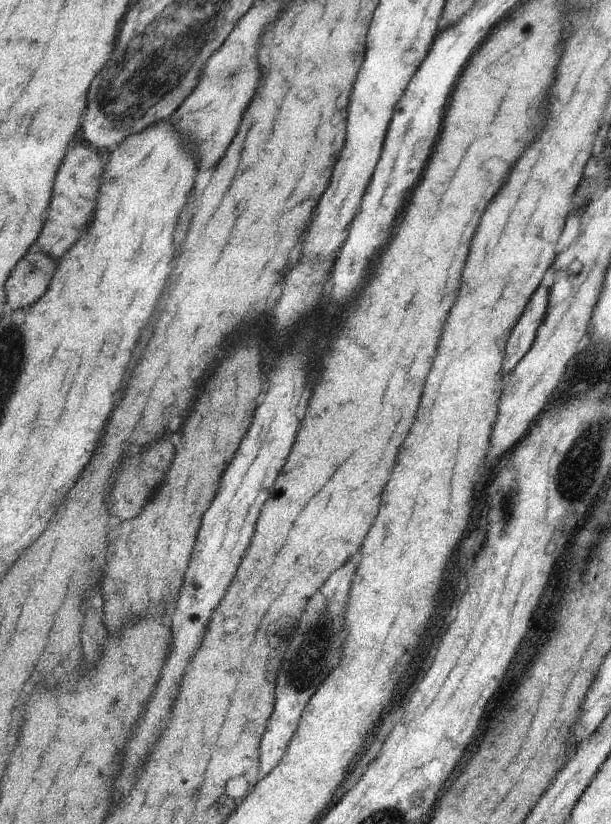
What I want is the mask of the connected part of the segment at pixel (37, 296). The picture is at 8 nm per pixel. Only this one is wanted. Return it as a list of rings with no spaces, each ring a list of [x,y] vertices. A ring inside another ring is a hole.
[[[27,258],[21,260],[21,264],[17,264],[17,272],[13,272],[7,284],[9,304],[13,306],[13,310],[33,306],[45,296],[45,292],[49,290],[49,282],[51,278],[43,270],[35,268]]]

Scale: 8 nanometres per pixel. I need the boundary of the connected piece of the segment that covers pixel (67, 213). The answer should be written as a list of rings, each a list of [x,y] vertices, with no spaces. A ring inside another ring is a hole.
[[[87,146],[69,148],[69,156],[65,156],[65,164],[61,164],[61,172],[57,172],[57,188],[53,194],[49,220],[45,222],[45,232],[39,238],[40,249],[49,256],[61,258],[63,254],[67,254],[87,230],[89,222],[93,220],[103,168],[105,164],[95,150]]]

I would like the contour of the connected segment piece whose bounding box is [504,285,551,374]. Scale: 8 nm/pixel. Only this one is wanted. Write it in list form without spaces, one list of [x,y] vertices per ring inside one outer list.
[[[541,285],[529,301],[520,322],[513,329],[508,340],[508,355],[505,356],[504,372],[508,374],[515,370],[517,364],[525,358],[536,343],[539,327],[544,323],[548,314],[551,292]]]

